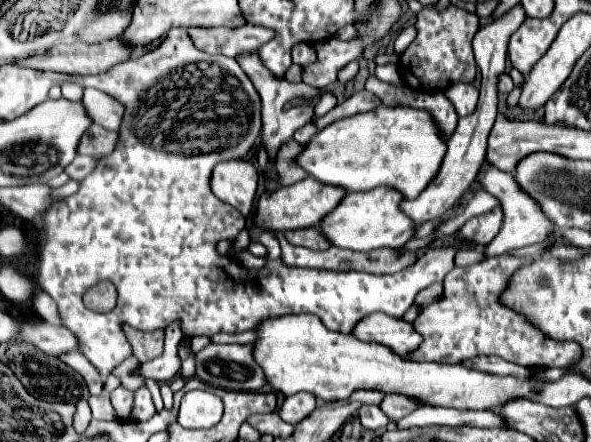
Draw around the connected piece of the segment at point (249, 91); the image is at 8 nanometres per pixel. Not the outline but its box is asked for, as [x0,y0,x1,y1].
[37,29,453,379]

